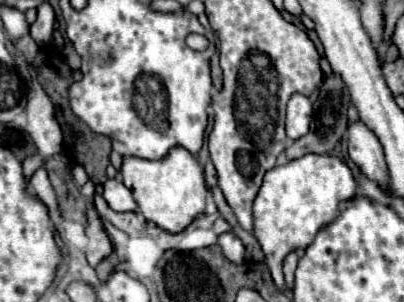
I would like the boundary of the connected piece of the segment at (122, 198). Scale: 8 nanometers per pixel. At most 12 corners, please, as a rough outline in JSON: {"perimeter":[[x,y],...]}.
{"perimeter":[[120,180],[104,182],[104,200],[116,212],[136,210],[132,192]]}

